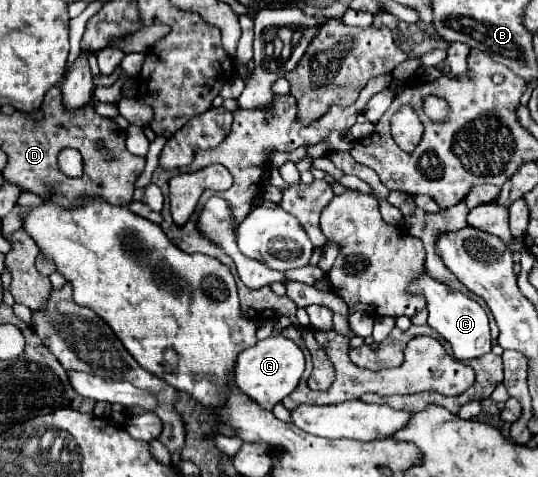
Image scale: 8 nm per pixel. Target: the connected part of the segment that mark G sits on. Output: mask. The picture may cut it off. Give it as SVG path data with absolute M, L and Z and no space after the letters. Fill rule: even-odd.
M268 336L256 342L252 348L246 348L234 368L236 388L246 394L250 400L260 404L264 410L272 410L278 402L282 402L300 382L304 372L304 354L302 350L284 336Z

